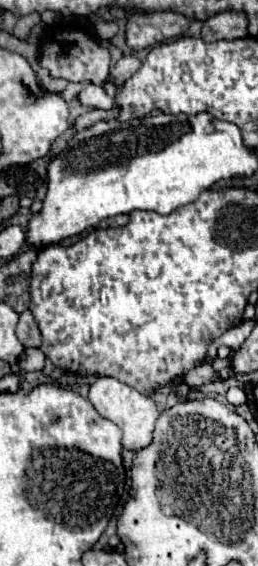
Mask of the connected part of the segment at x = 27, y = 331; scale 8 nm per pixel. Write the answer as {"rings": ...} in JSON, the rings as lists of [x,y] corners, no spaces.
{"rings":[[[23,311],[19,315],[17,337],[25,347],[39,347],[41,345],[41,333],[39,333],[39,327],[37,327],[31,311]]]}

